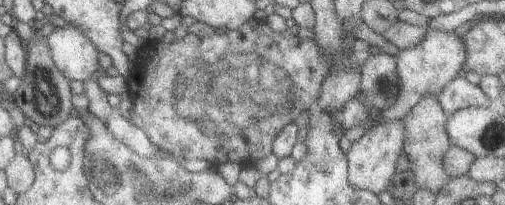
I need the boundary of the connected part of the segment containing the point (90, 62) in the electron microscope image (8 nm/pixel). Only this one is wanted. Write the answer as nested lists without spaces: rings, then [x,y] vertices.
[[[55,27],[45,37],[48,51],[55,68],[70,81],[81,81],[94,76],[99,70],[97,54],[99,51],[80,31],[79,27]]]

